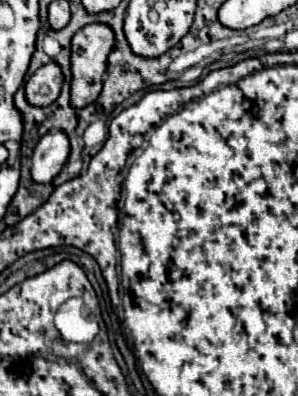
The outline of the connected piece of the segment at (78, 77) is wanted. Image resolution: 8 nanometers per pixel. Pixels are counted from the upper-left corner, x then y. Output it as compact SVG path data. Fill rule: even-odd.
M90 23L74 35L72 39L72 85L70 85L72 107L80 109L96 101L96 97L102 91L102 75L108 67L108 55L112 47L114 47L114 31L110 31L106 23Z

